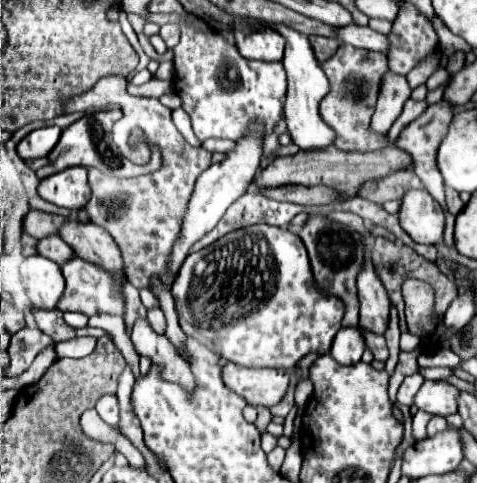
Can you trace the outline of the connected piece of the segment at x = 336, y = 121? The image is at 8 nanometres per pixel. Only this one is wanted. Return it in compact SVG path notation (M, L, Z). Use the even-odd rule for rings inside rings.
M342 44L336 50L336 56L332 60L326 60L320 64L330 80L330 92L322 100L322 118L324 122L336 132L336 144L340 144L340 150L344 152L368 152L368 150L380 150L388 144L384 144L384 134L376 134L370 130L370 118L374 114L380 80L382 74L388 70L388 58L382 52L364 52L362 48L352 48L348 44Z

